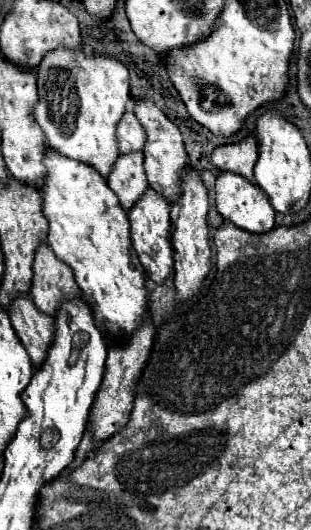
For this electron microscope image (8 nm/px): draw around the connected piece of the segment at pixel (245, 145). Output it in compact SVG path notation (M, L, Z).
M246 136L240 142L232 144L222 144L212 152L212 162L220 170L230 170L236 174L242 174L250 182L254 182L254 164L258 160L258 150L256 150L256 138Z

